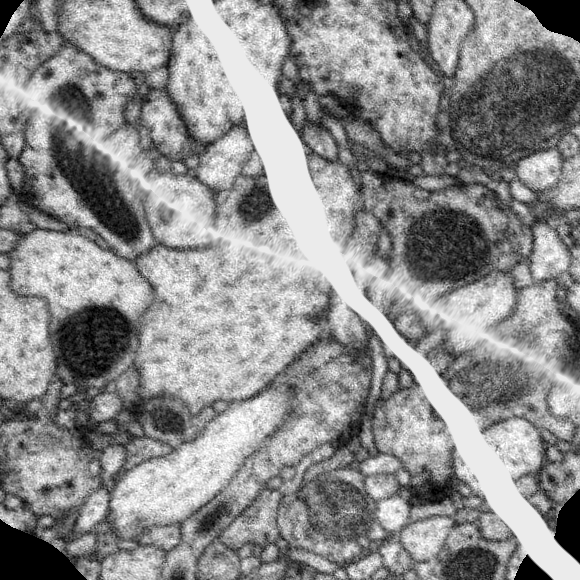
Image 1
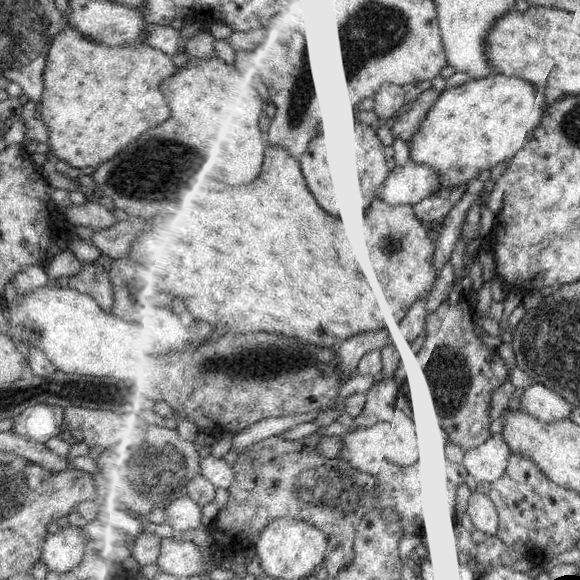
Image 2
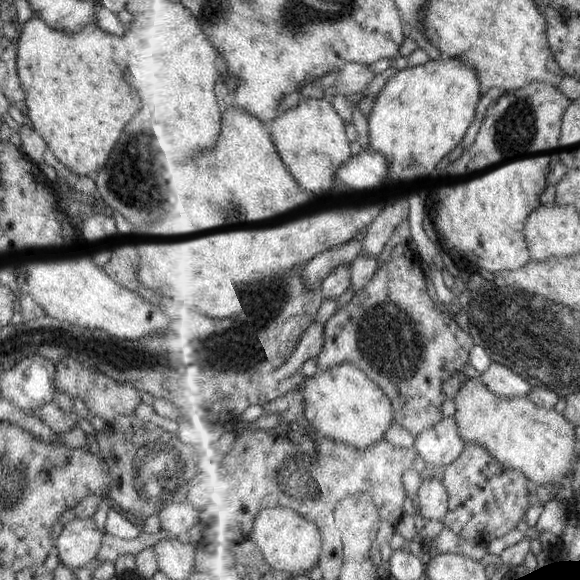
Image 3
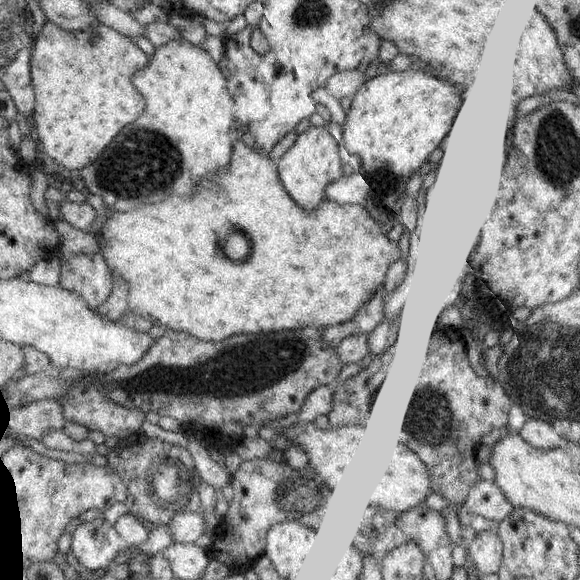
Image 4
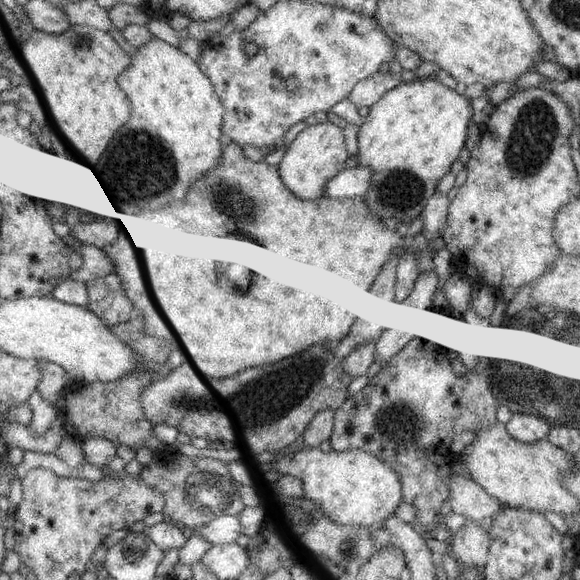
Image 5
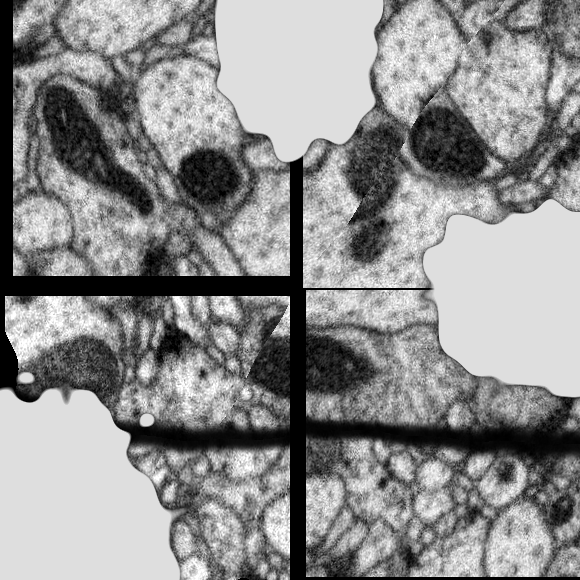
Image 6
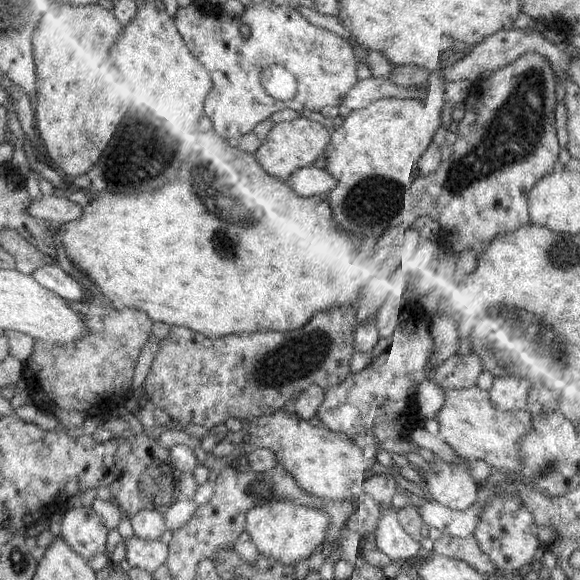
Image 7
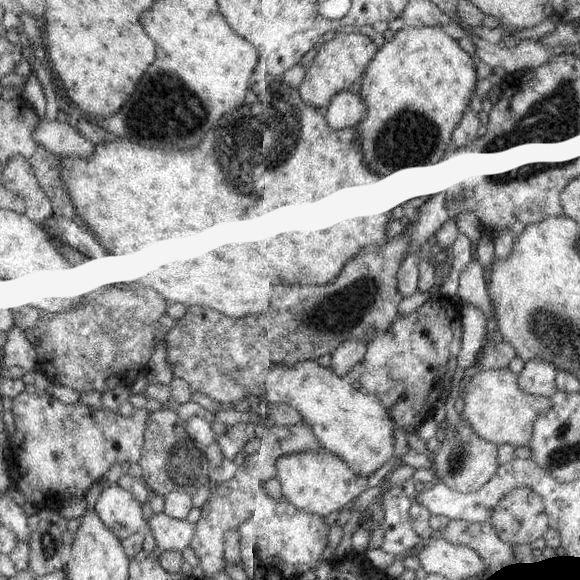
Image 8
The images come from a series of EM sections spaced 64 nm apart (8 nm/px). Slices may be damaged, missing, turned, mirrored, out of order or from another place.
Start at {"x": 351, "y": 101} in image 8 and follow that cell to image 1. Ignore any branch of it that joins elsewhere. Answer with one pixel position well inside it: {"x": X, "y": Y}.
{"x": 221, "y": 164}

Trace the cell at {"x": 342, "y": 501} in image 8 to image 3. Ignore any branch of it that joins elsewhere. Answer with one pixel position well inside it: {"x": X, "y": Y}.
{"x": 289, "y": 545}

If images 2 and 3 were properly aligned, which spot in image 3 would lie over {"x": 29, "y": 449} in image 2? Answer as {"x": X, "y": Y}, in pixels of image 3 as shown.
{"x": 29, "y": 420}

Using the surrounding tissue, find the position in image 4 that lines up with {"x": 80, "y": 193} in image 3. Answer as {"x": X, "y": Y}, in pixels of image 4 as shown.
{"x": 67, "y": 184}

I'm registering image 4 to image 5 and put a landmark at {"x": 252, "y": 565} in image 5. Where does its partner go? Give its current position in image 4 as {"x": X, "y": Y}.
{"x": 206, "y": 565}

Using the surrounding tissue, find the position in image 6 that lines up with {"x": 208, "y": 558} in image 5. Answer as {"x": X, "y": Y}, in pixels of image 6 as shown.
{"x": 442, "y": 501}

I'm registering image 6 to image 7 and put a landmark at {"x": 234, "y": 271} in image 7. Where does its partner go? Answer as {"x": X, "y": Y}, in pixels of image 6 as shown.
{"x": 370, "y": 266}

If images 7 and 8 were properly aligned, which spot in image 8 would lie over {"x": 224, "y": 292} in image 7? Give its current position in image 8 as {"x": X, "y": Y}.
{"x": 249, "y": 278}

